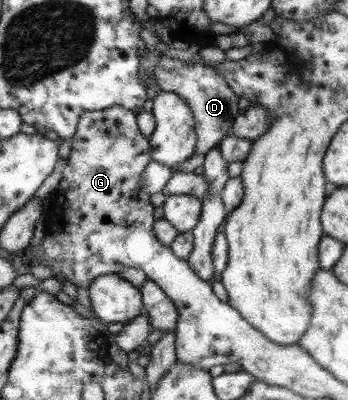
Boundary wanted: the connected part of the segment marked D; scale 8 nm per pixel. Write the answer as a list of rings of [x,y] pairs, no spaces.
[[[162,54],[154,66],[154,74],[160,91],[181,95],[193,110],[199,137],[198,154],[216,148],[226,135],[231,134],[235,117],[241,112],[237,105],[239,96],[213,67],[199,61],[188,62]]]

